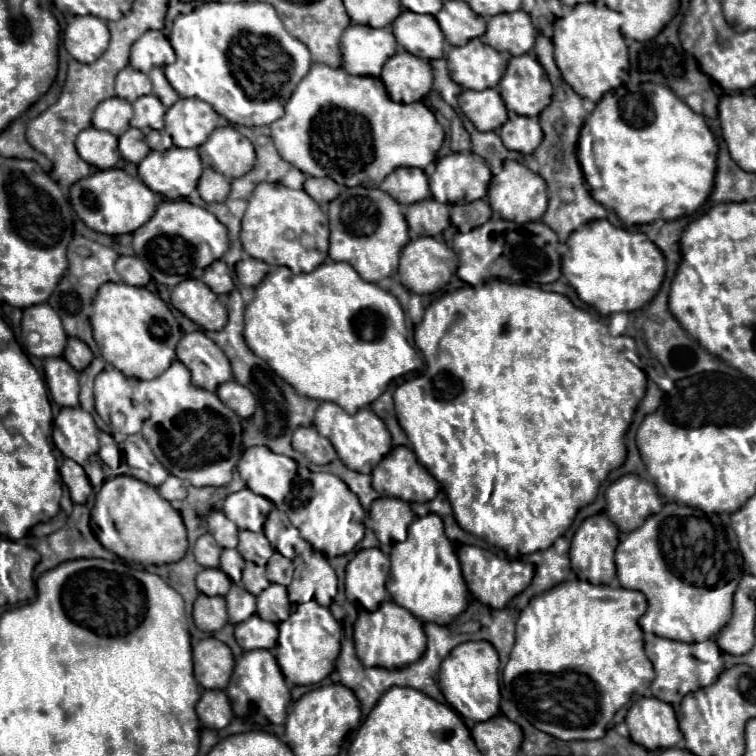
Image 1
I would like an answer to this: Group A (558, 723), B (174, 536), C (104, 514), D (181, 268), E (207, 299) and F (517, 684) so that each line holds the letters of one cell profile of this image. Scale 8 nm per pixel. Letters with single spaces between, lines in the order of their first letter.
A F
B C
D
E

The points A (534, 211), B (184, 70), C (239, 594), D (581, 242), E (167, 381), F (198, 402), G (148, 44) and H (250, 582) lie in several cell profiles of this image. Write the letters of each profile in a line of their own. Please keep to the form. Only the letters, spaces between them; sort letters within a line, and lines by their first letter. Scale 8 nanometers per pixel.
A
B
C
D
E F
G
H

